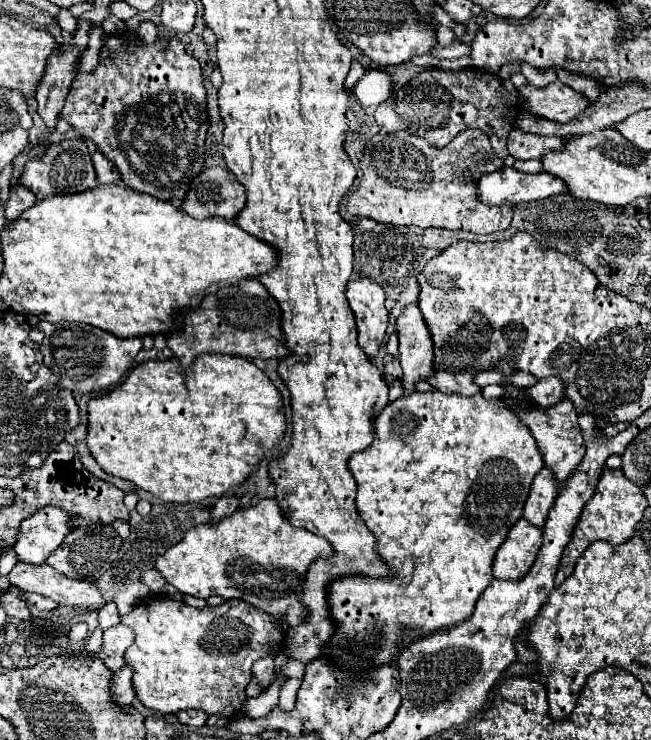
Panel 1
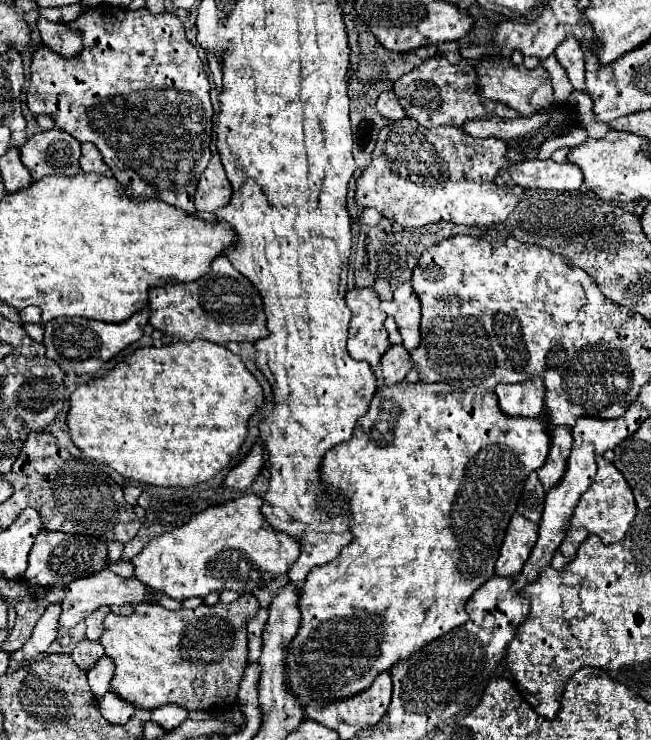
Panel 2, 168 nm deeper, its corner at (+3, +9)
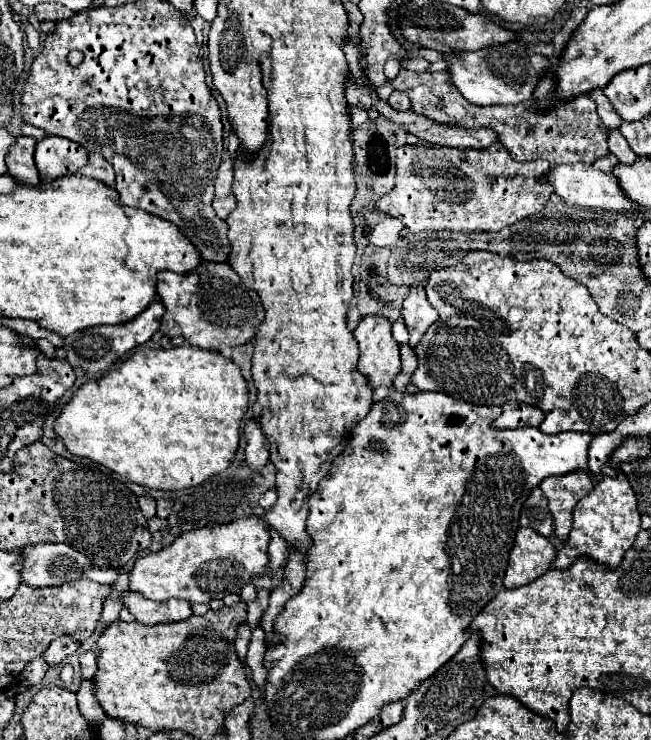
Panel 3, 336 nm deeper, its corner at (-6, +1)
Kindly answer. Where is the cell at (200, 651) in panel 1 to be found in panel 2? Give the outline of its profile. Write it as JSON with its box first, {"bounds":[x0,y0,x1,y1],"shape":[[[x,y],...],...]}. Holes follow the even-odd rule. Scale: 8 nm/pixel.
{"bounds":[99,595,259,711],"shape":[[[241,595],[237,599],[241,611],[229,611],[227,603],[215,605],[199,605],[197,609],[179,609],[169,611],[159,603],[143,603],[137,605],[131,615],[117,615],[109,613],[103,621],[105,631],[99,643],[105,647],[105,655],[115,661],[115,675],[111,679],[111,691],[121,695],[125,701],[133,703],[135,707],[155,709],[167,703],[177,703],[191,709],[205,709],[205,711],[223,711],[237,703],[239,683],[243,679],[247,667],[247,621],[257,615],[259,601],[255,595]]]}

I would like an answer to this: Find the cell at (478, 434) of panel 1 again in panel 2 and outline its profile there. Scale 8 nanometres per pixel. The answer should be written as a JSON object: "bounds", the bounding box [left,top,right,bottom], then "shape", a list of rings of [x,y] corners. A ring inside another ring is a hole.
{"bounds":[287,383,549,707],"shape":[[[399,383],[393,387],[381,387],[375,397],[371,399],[369,411],[357,421],[357,427],[353,431],[353,437],[349,441],[339,443],[335,449],[327,451],[321,463],[321,479],[327,485],[327,491],[337,491],[337,495],[343,493],[343,497],[349,501],[353,523],[351,533],[355,539],[347,549],[339,553],[331,563],[325,563],[321,567],[315,567],[309,571],[305,585],[299,593],[299,609],[301,609],[301,627],[291,643],[291,651],[287,657],[287,681],[291,691],[299,697],[301,707],[307,707],[311,699],[317,701],[329,701],[337,697],[349,697],[363,689],[367,689],[373,679],[381,671],[389,671],[397,661],[407,659],[409,655],[417,653],[423,645],[429,641],[441,637],[443,633],[451,631],[457,625],[463,625],[469,617],[465,611],[465,603],[469,597],[489,579],[493,577],[493,567],[499,557],[499,547],[503,543],[505,529],[517,511],[517,501],[523,493],[525,479],[531,471],[537,471],[549,453],[549,435],[547,427],[539,419],[529,417],[507,417],[499,409],[499,401],[493,391],[487,391],[483,387],[471,387],[467,391],[449,391],[445,385],[427,385],[427,383]]]}

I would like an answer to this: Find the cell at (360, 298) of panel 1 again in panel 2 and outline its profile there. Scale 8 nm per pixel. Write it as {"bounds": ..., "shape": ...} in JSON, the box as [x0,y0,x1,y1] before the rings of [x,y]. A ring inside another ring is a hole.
{"bounds":[347,287,389,367],"shape":[[[353,287],[353,289],[349,289],[347,291],[347,305],[349,305],[349,309],[351,309],[351,313],[353,313],[353,319],[351,319],[351,323],[349,323],[349,329],[351,329],[351,333],[349,333],[349,343],[347,343],[347,351],[349,351],[349,355],[353,357],[353,359],[357,359],[357,361],[367,361],[371,367],[375,367],[375,365],[379,365],[379,361],[381,361],[381,355],[385,353],[385,349],[389,347],[389,339],[387,339],[387,331],[385,331],[385,319],[387,319],[387,315],[379,309],[379,295],[371,289],[371,287],[363,287],[363,289],[359,289],[359,287]]]}

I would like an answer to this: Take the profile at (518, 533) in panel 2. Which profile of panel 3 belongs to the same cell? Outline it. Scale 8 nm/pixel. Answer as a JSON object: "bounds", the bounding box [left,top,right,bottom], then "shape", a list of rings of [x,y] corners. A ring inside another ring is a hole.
{"bounds":[504,527,556,589],"shape":[[[520,527],[504,575],[504,587],[514,589],[532,583],[554,565],[554,559],[556,547],[550,539],[538,535],[530,527]]]}

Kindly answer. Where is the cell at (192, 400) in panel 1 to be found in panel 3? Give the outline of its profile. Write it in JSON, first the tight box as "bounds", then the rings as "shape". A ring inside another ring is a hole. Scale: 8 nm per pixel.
{"bounds":[54,345,248,491],"shape":[[[192,345],[138,349],[118,369],[78,387],[54,421],[54,433],[72,455],[92,459],[142,487],[174,491],[200,485],[228,467],[238,449],[240,421],[246,409],[248,387],[232,359]]]}

